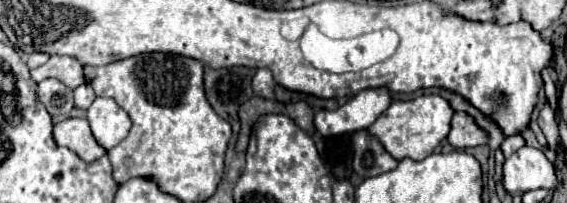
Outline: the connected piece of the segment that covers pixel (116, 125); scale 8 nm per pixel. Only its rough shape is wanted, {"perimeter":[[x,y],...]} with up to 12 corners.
{"perimeter":[[113,98],[87,110],[93,138],[105,150],[131,130],[131,118]]}

